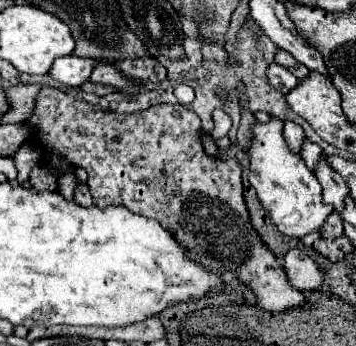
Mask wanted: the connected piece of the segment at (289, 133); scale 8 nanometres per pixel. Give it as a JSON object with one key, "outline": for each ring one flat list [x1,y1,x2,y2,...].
{"outline":[[284,121,284,139,288,143,288,147,292,149,292,153,300,153,302,151,302,145,304,145,304,129,292,121]]}

